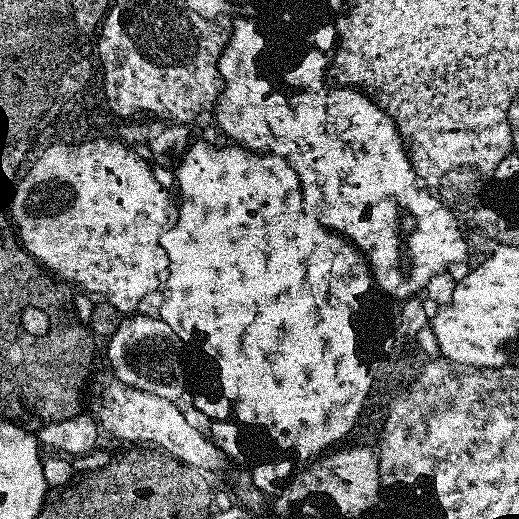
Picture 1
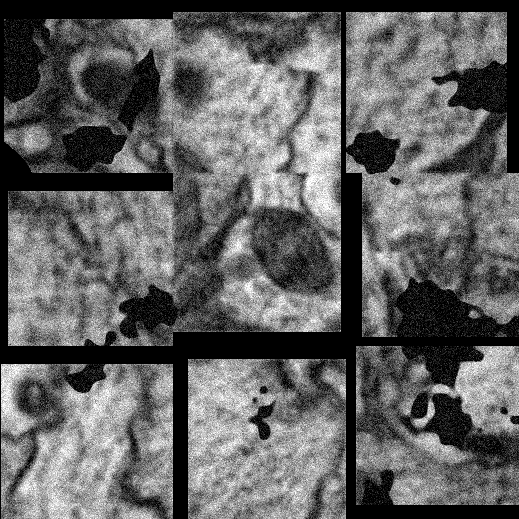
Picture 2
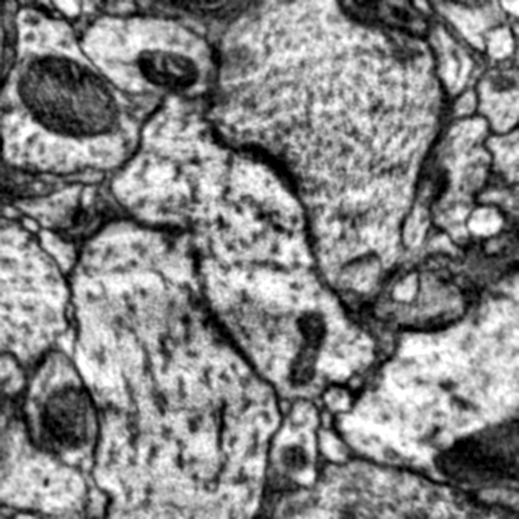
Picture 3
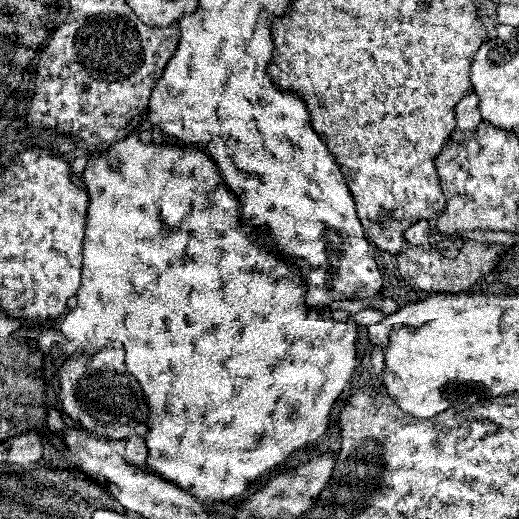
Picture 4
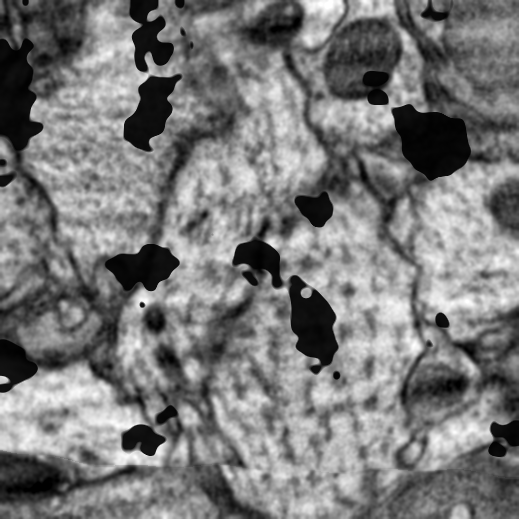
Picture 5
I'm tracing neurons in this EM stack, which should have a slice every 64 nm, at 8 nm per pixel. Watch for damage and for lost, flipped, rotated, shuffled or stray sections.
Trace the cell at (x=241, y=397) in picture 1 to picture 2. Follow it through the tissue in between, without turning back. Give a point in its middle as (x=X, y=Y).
(x=413, y=53)

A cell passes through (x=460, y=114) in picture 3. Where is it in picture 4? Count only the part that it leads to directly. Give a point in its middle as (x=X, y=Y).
(x=468, y=114)

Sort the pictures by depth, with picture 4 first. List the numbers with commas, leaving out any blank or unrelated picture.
4, 2, 1, 5, 3

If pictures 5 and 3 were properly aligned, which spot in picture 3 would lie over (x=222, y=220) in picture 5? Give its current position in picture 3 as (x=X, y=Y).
(x=239, y=218)

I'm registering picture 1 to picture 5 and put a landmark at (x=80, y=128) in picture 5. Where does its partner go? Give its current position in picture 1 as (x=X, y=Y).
(x=459, y=34)

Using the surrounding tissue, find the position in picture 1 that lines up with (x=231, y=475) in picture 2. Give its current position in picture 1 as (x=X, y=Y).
(x=427, y=54)

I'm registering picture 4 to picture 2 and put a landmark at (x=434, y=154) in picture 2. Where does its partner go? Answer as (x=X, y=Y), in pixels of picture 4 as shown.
(x=278, y=452)

